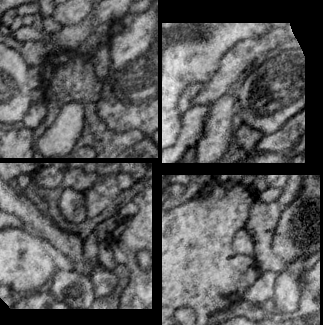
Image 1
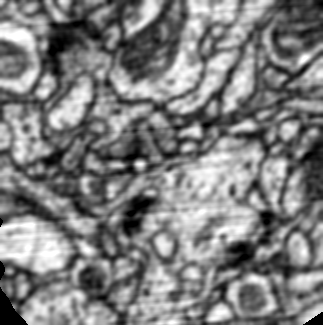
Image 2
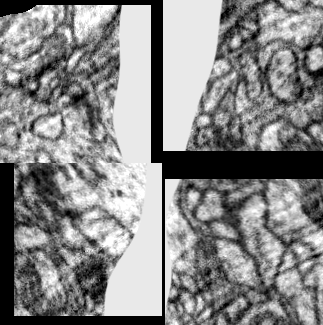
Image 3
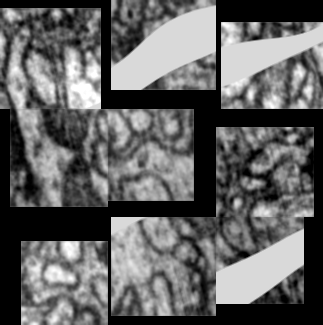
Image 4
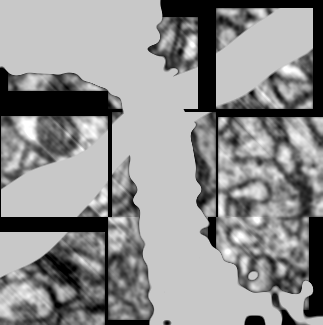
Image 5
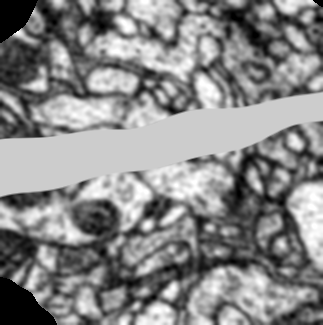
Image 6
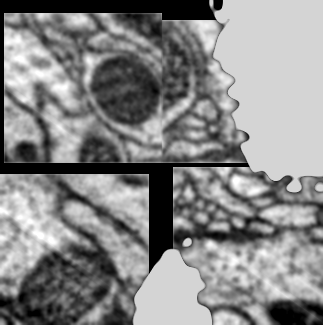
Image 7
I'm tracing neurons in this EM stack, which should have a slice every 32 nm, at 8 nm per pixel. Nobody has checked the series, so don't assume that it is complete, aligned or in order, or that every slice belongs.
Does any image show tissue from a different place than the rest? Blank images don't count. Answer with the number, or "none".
7

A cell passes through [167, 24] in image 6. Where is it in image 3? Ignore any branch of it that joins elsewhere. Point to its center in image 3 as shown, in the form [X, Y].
[115, 242]

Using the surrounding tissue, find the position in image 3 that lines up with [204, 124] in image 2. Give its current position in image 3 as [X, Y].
[214, 220]

